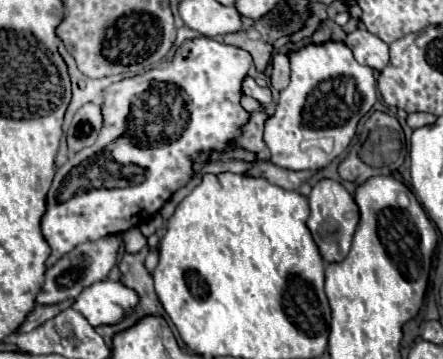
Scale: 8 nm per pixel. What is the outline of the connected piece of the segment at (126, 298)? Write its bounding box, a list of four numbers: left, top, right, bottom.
[75,281,139,325]

